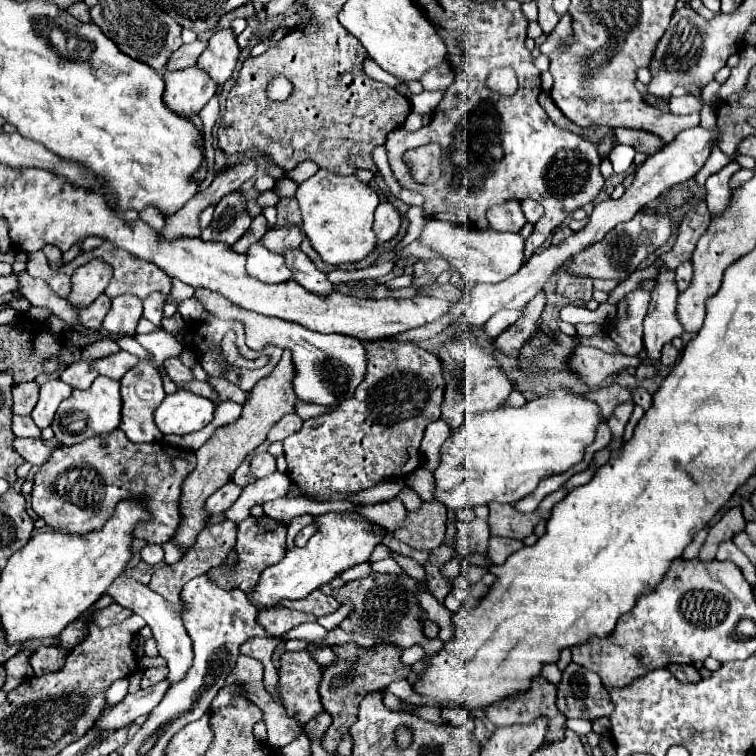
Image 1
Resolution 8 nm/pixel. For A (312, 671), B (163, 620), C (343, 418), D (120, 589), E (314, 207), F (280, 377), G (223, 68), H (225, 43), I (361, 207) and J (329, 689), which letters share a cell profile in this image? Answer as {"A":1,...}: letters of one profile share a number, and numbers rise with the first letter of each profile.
{"A":1,"B":2,"C":3,"D":2,"E":4,"F":5,"G":6,"H":6,"I":4,"J":7}

